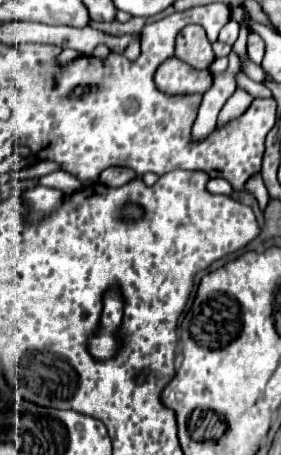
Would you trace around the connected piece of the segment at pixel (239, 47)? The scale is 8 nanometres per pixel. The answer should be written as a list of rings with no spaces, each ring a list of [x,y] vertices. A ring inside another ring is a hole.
[[[242,23],[242,25],[240,25],[238,39],[236,40],[232,48],[232,50],[239,56],[240,66],[243,65],[247,57],[246,43],[248,33],[250,33],[248,26],[246,25],[246,23]]]

